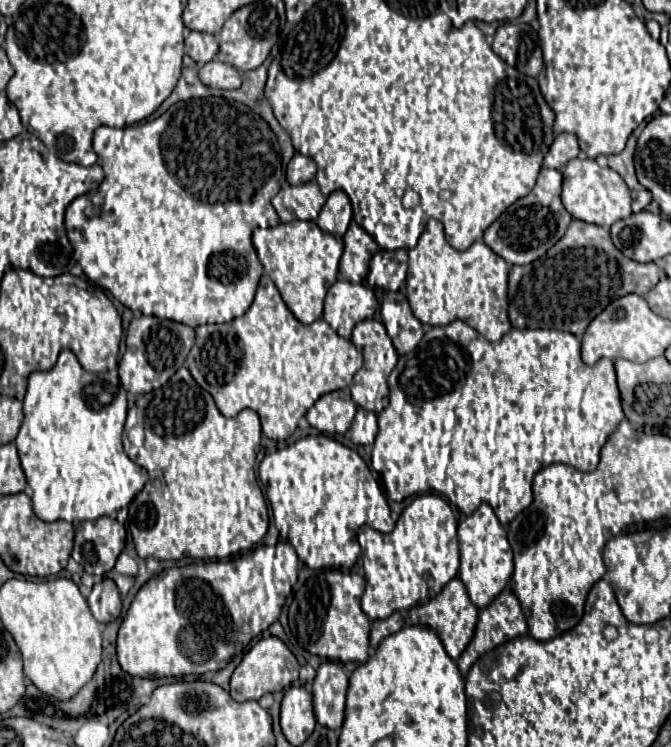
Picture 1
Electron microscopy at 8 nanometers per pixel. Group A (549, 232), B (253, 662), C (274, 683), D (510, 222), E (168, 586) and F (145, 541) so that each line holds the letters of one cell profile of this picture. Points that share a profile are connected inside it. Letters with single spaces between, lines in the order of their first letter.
A D
B C
E
F

